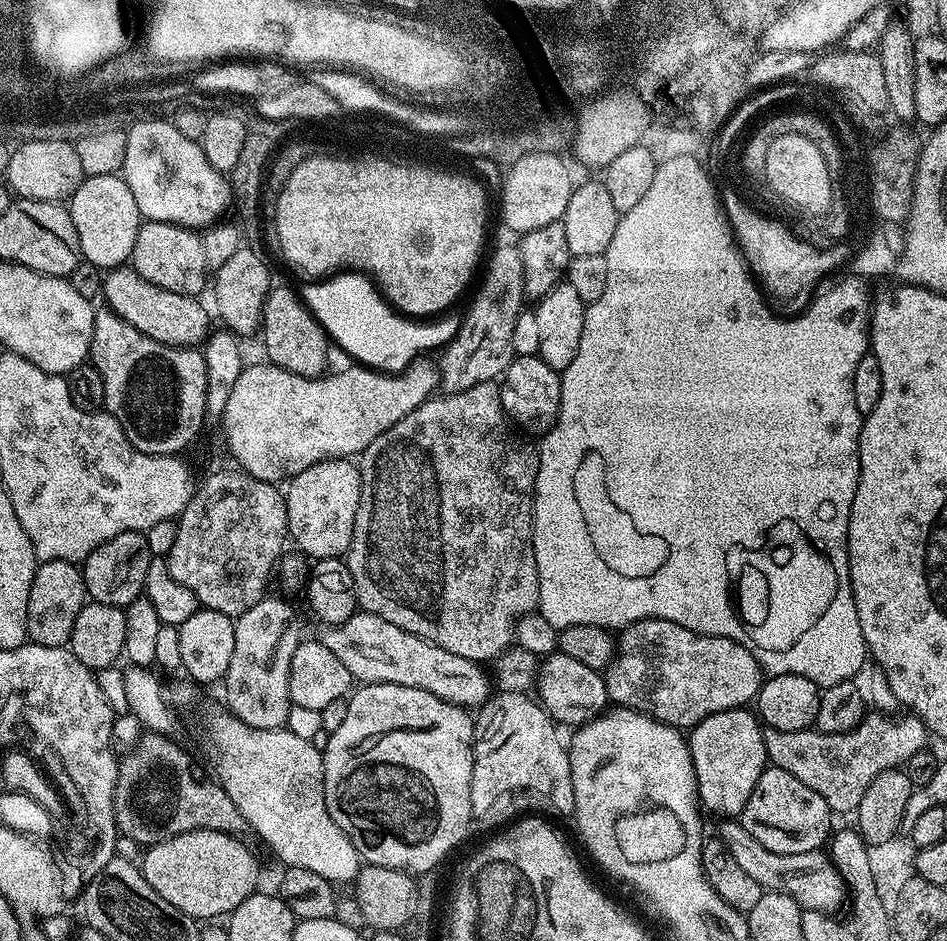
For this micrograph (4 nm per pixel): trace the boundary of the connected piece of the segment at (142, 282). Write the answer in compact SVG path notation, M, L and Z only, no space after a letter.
M131 266L113 268L105 275L102 300L114 314L118 314L118 318L130 322L134 330L166 346L196 348L203 345L210 332L208 312L199 304L201 301L197 297L162 290L146 282L146 278L142 278L142 274L135 272Z

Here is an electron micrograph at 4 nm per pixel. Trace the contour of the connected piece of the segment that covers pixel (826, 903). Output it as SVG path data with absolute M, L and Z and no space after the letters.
M728 818L718 832L719 839L723 840L730 850L738 866L742 866L745 874L750 874L754 882L769 892L781 892L794 898L801 909L809 912L835 913L835 908L846 900L846 885L840 871L833 864L831 855L827 851L817 850L806 854L774 854L774 850L766 850L746 826L742 826L739 819Z

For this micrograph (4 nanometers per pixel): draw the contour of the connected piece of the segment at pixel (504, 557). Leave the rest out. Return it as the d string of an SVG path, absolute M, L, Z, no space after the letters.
M487 380L470 386L470 390L433 395L422 406L410 410L410 414L394 422L390 430L378 434L378 438L374 438L370 446L366 446L366 450L358 457L358 514L354 518L354 534L346 553L346 563L354 578L356 603L363 611L378 618L386 618L386 622L394 622L394 626L402 626L402 630L429 640L434 646L442 646L442 650L450 650L450 654L458 654L458 658L467 660L490 662L513 643L517 620L527 612L537 611L540 602L538 562L532 549L532 501L540 458L515 434L517 435L510 427L508 417L504 415L500 384L496 380Z

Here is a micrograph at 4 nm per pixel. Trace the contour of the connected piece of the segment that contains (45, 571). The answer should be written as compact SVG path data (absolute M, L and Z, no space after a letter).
M46 560L37 567L34 582L30 586L30 598L26 602L26 626L28 627L28 640L38 646L63 648L68 639L74 634L74 621L84 609L86 593L84 590L83 571L70 560Z

